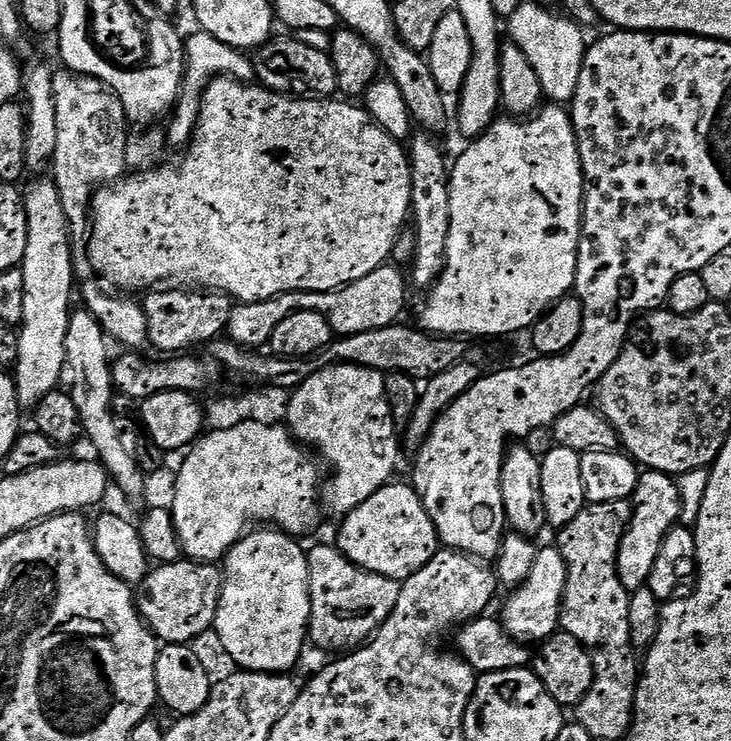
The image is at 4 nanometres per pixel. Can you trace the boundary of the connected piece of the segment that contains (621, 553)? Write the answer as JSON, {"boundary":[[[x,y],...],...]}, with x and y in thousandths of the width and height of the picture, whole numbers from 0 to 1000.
{"boundary":[[[881,634],[870,652],[870,663],[862,671],[865,676],[865,703],[859,707],[856,721],[845,742],[845,775],[851,780],[851,791],[856,791],[860,802],[882,792],[889,780],[889,769],[895,769],[895,758],[900,758],[900,746],[906,744],[906,731],[911,731],[911,721],[930,707],[933,694],[933,667],[926,644],[912,642],[910,637]]]}

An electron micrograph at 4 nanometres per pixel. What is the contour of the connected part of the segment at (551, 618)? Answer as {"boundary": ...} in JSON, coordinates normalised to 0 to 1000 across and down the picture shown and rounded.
{"boundary":[[[747,737],[739,740],[736,758],[731,758],[731,769],[725,769],[725,780],[714,792],[705,795],[700,804],[689,815],[687,841],[689,849],[705,861],[718,866],[743,866],[761,857],[766,848],[766,826],[772,822],[772,798],[777,784],[777,765],[769,753],[765,738]]]}

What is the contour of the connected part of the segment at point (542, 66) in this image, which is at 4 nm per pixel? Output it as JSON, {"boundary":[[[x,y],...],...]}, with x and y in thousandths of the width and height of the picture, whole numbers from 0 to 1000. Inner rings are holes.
{"boundary":[[[720,3],[692,27],[694,47],[695,43],[700,47],[696,49],[699,58],[706,59],[709,67],[714,67],[714,73],[720,73],[720,78],[725,78],[725,89],[731,89],[731,96],[736,99],[736,111],[741,111],[746,131],[766,143],[776,142],[785,132],[791,105],[796,100],[796,84],[802,69],[800,39],[776,20],[772,22],[765,22],[763,18],[754,16],[752,12],[743,11],[739,5]]]}

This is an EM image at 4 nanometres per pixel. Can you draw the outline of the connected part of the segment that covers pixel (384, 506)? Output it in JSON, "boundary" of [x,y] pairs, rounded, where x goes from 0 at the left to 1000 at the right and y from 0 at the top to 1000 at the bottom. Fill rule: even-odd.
{"boundary":[[[558,650],[542,652],[527,653],[524,659],[506,667],[506,672],[495,677],[495,683],[475,692],[457,734],[479,760],[495,769],[551,785],[572,775],[572,769],[577,769],[577,764],[583,764],[588,753],[594,753],[603,731],[594,704],[588,694],[583,694],[583,683],[575,676],[568,657]]]}

